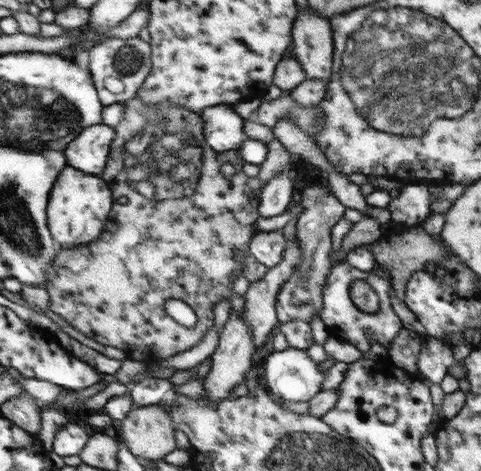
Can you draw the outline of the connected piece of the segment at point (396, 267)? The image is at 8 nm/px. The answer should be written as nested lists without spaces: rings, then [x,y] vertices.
[[[417,224],[407,227],[400,234],[391,234],[380,238],[378,241],[369,244],[371,251],[376,256],[378,265],[383,265],[389,269],[391,275],[391,288],[394,290],[394,295],[400,300],[403,299],[405,282],[407,277],[416,271],[422,271],[425,268],[425,263],[439,262],[445,260],[450,255],[450,250],[442,246],[442,242],[434,241],[422,228],[422,225]]]

